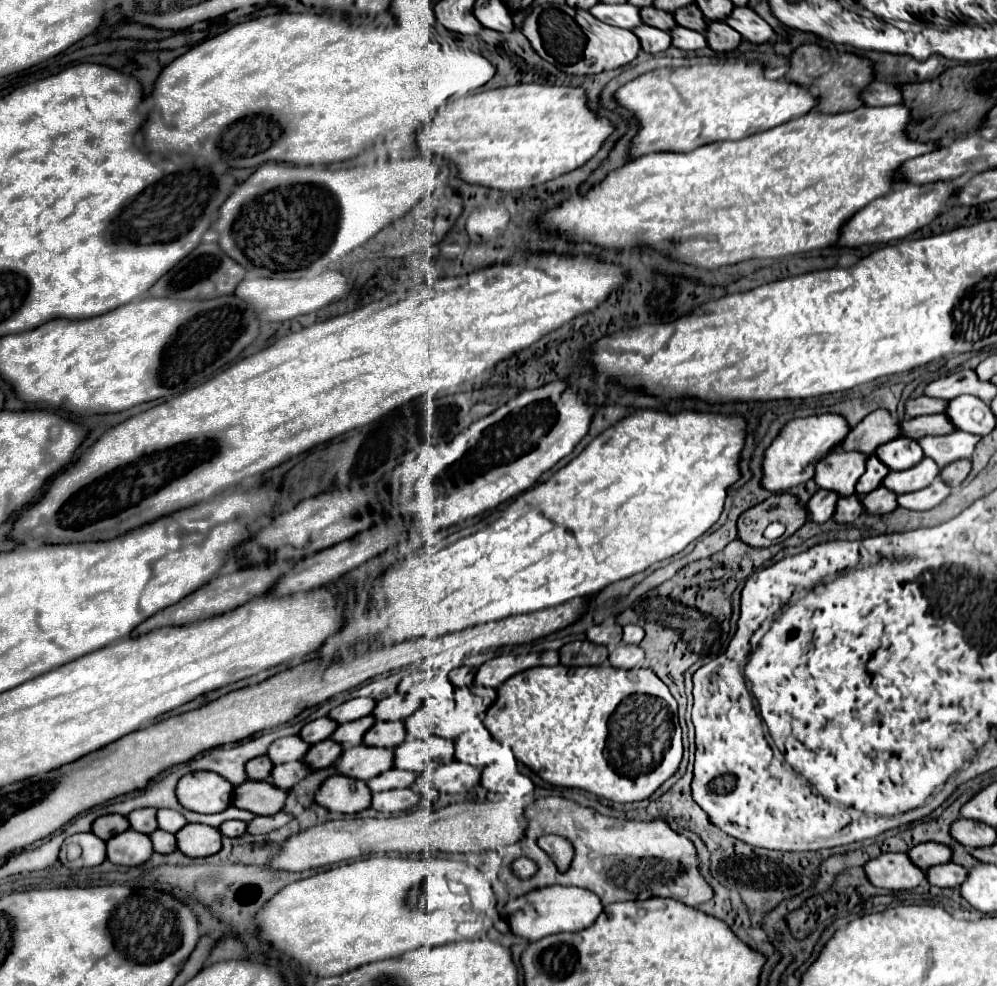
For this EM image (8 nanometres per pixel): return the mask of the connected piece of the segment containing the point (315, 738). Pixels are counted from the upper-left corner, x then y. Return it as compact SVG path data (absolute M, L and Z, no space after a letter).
M320 717L320 719L314 719L314 721L306 723L306 725L302 727L302 731L300 731L300 737L302 737L308 745L314 745L314 743L320 743L320 741L328 739L328 737L334 733L336 727L338 727L338 725L336 725L332 719Z

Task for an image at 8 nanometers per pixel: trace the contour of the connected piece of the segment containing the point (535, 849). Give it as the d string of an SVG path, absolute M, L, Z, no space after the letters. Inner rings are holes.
M540 797L524 811L522 817L526 823L524 837L516 845L512 845L510 851L502 853L502 865L498 873L512 897L546 885L576 885L594 891L602 899L602 905L610 905L616 901L644 901L650 897L670 897L682 901L688 907L698 907L712 899L712 887L698 873L698 859L686 859L696 857L692 841L674 833L660 819L620 821L604 817L564 797ZM548 833L566 837L574 847L574 859L570 863L570 869L564 873L560 873L554 859L538 847L538 837ZM522 855L534 859L540 867L538 873L526 881L514 877L510 871L510 863ZM642 887L654 893L646 893Z

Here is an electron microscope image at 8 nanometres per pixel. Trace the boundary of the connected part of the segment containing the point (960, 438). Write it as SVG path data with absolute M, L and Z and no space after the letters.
M948 433L940 437L922 437L918 443L926 457L934 459L938 467L944 467L958 459L970 459L976 441L980 441L980 437L970 437L970 433Z

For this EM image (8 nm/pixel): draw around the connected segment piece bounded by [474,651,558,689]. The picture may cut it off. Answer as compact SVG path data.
M542 651L542 653L494 657L478 669L474 683L496 689L500 683L504 683L512 675L532 669L532 667L540 667L540 665L558 665L558 653L556 651Z

